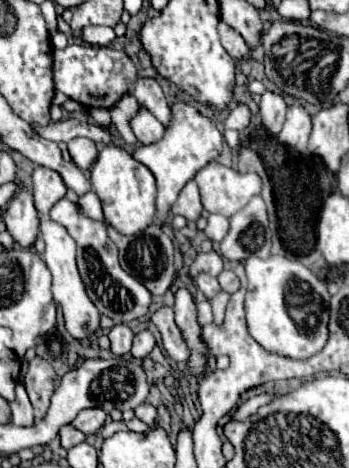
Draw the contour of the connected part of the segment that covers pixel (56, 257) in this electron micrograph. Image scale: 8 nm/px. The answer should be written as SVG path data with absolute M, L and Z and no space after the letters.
M48 217L40 219L40 235L46 243L46 251L44 251L44 263L48 265L50 273L52 273L52 293L54 293L54 301L62 307L62 315L64 315L64 325L68 329L68 333L76 339L76 341L88 341L90 335L94 335L96 331L100 331L100 313L96 309L96 305L90 301L82 279L78 275L76 269L76 245L74 239L66 233L66 229L58 223L54 223Z

